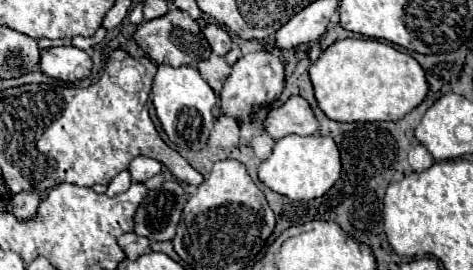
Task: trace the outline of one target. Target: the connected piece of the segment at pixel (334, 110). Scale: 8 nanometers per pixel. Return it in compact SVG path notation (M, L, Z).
M341 39L309 67L319 109L339 123L399 121L427 95L421 65L407 53L375 39Z

